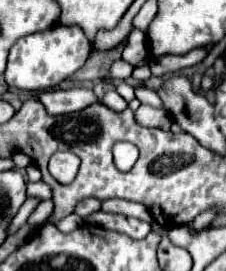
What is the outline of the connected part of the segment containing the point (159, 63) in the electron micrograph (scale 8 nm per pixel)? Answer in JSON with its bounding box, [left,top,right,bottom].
[150,49,206,75]

